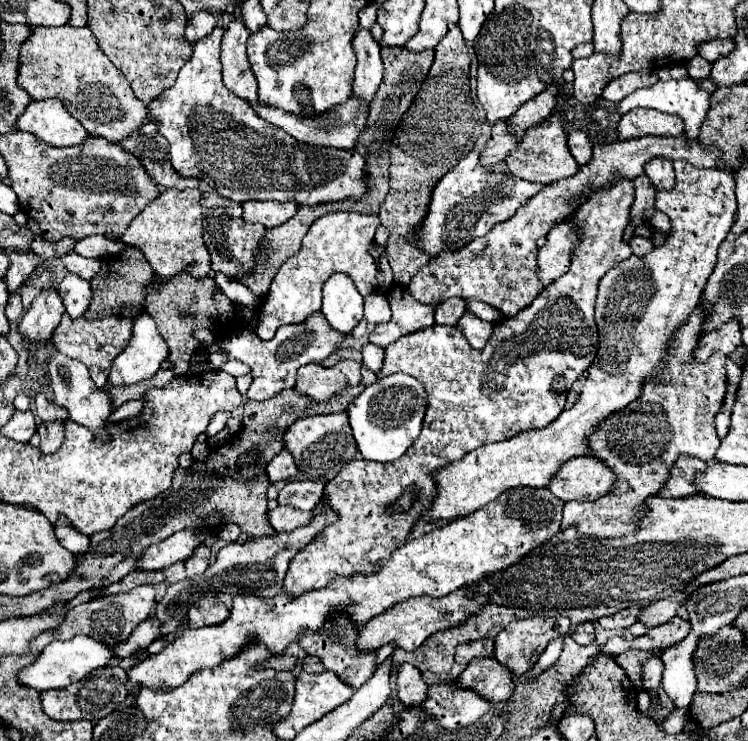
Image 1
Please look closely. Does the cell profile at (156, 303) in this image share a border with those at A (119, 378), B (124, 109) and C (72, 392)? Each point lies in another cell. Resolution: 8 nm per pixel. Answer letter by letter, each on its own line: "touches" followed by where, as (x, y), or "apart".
A: touches (158, 331)
B: apart
C: touches (110, 399)

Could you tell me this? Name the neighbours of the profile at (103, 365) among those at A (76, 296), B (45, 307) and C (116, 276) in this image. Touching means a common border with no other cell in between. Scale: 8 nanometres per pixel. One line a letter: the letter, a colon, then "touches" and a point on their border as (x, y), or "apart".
A: touches (72, 317)
B: touches (57, 326)
C: touches (99, 318)

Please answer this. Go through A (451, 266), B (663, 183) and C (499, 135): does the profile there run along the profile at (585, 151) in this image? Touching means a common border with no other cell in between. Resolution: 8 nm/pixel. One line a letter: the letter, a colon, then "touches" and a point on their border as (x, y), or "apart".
A: touches (591, 158)
B: apart
C: apart

